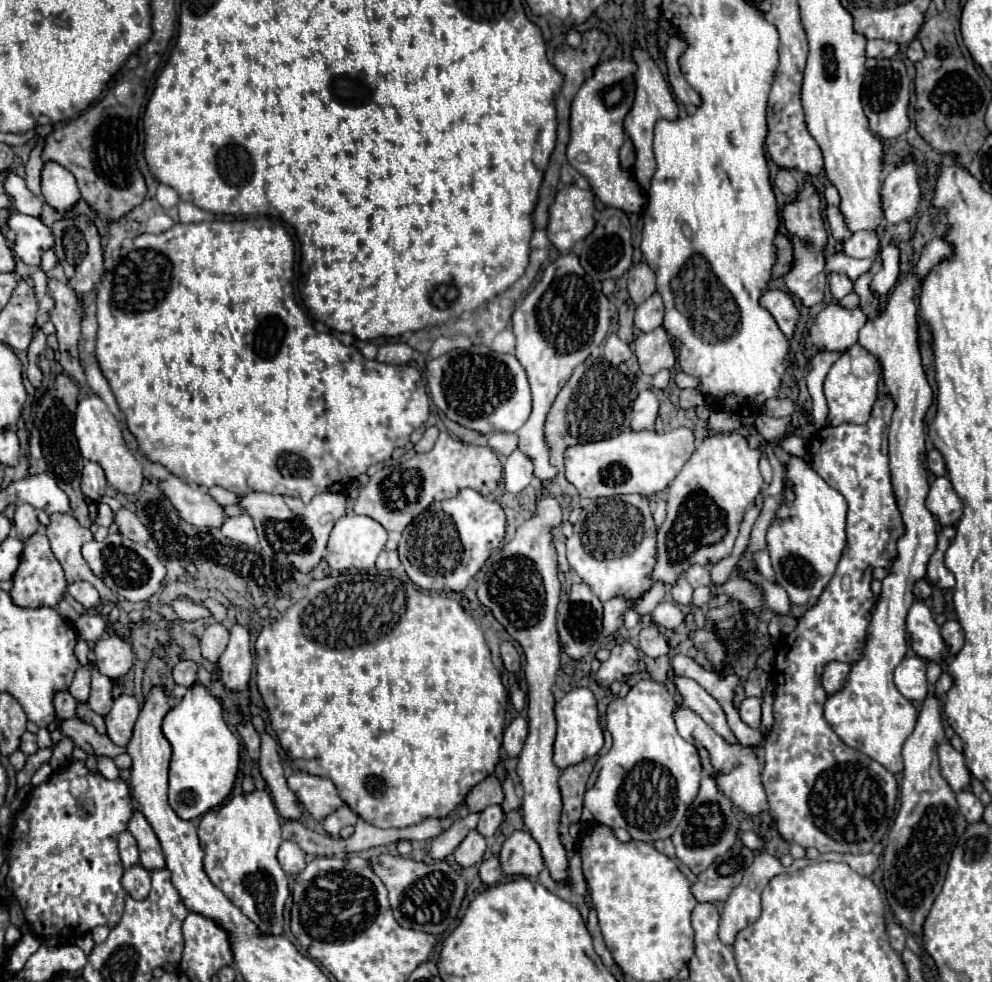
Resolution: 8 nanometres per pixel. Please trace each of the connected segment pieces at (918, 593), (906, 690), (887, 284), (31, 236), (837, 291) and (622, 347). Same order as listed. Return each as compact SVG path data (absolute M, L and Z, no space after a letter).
M926 578L916 580L916 582L914 582L914 586L912 586L912 594L914 594L914 598L916 598L916 600L926 600L926 598L930 598L932 590L930 590L928 580L926 580Z
M920 656L904 658L894 670L894 682L900 694L910 702L922 702L928 694L926 662Z
M894 244L882 248L882 270L874 276L870 288L880 296L882 302L886 302L888 292L898 282L900 268L898 268L898 248Z
M20 212L10 216L8 226L16 230L16 246L14 246L16 256L20 256L20 260L30 266L40 266L42 254L54 248L54 238L50 228L46 228L40 222L40 218L26 216Z
M832 274L830 276L830 290L832 290L832 298L840 300L844 298L846 294L850 294L854 288L852 280L848 276L842 276L842 274Z
M610 334L610 338L606 340L606 346L604 346L604 358L612 366L618 366L618 364L626 362L630 356L632 356L630 346L626 342L622 342L616 334Z

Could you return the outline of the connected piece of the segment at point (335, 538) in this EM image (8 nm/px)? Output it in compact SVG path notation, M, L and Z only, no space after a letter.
M354 499L347 500L346 516L342 516L334 524L330 540L328 540L328 558L326 558L326 562L334 570L350 570L350 568L364 570L364 568L374 566L374 562L376 562L378 554L384 550L384 544L386 544L386 538L388 538L382 524L378 524L370 516L358 516L354 512L355 501Z

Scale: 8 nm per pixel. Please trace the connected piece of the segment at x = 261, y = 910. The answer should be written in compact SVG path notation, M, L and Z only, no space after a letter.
M256 790L254 794L232 796L220 808L206 812L200 826L198 826L198 838L200 838L200 846L206 854L204 856L204 872L208 874L210 882L248 920L252 920L258 926L260 934L280 936L284 932L284 902L286 902L290 890L288 890L288 878L276 860L276 852L278 852L278 846L282 844L282 836L280 836L278 812L276 812L274 802L268 796L268 792Z

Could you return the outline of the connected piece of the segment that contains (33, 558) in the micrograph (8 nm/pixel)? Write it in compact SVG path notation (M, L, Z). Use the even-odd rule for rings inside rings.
M36 532L26 540L26 548L22 552L20 566L14 574L14 588L10 590L10 596L18 606L28 606L28 608L38 608L38 606L56 606L62 600L62 594L66 590L66 580L64 580L64 570L60 562L54 558L48 538L44 532Z

